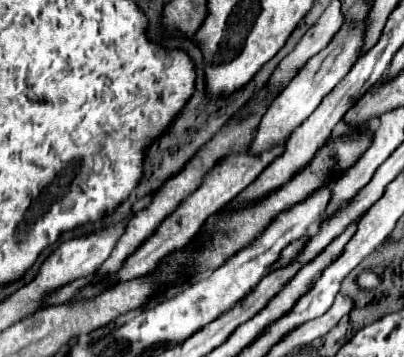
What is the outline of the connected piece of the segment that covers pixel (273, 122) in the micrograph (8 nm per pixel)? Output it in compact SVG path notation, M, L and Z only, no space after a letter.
M346 19L344 25L340 27L338 35L334 35L334 39L328 43L328 47L324 47L320 53L316 53L312 59L308 59L308 63L298 71L298 75L292 79L292 83L282 91L282 95L264 113L260 127L256 131L256 137L254 137L254 147L252 147L254 153L262 153L262 151L274 147L280 139L288 137L298 125L304 123L304 119L310 115L310 111L314 111L314 107L318 107L318 103L346 77L346 73L352 69L354 61L362 53L366 23L368 23L368 19L364 19L362 23L354 23L354 21Z

